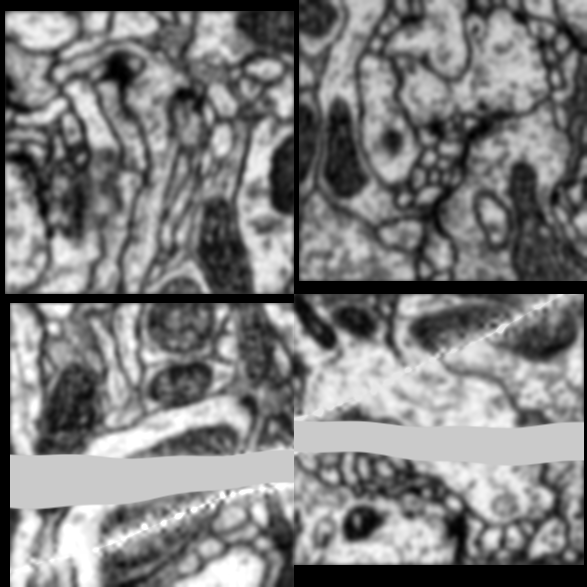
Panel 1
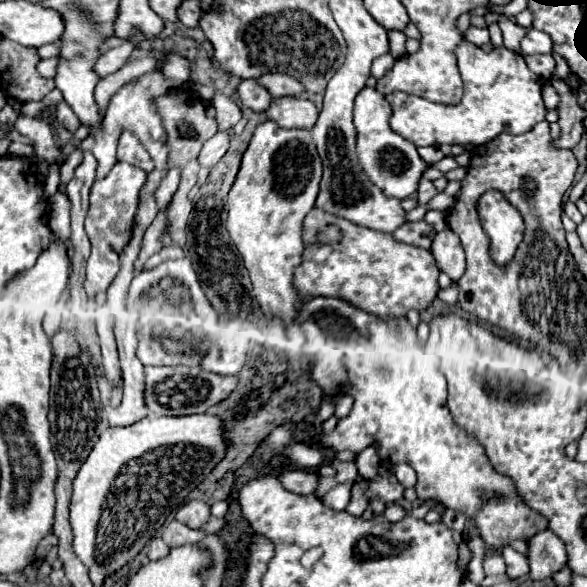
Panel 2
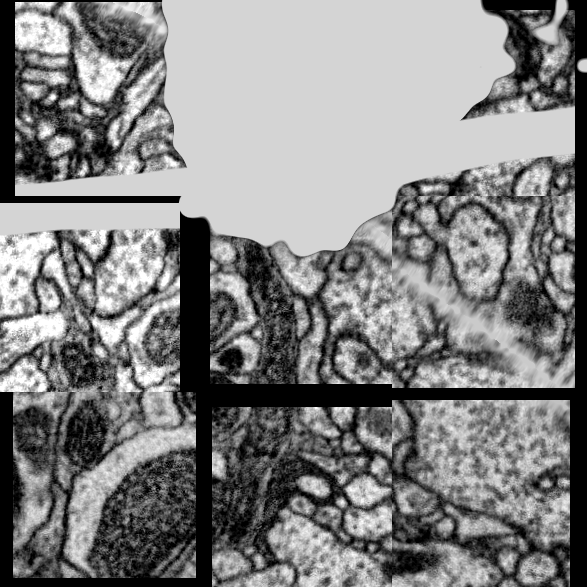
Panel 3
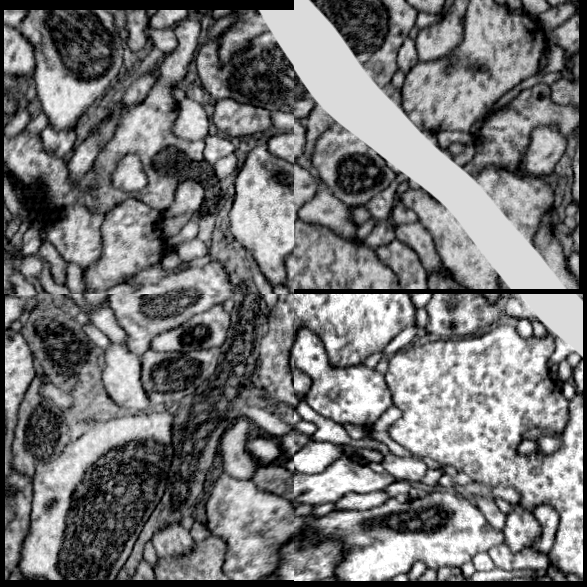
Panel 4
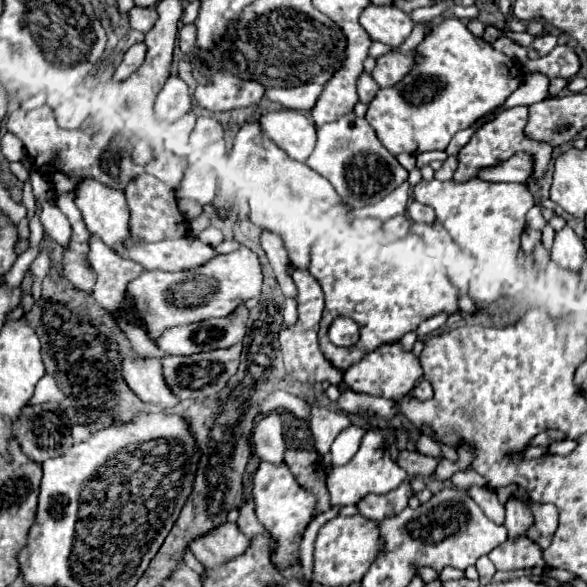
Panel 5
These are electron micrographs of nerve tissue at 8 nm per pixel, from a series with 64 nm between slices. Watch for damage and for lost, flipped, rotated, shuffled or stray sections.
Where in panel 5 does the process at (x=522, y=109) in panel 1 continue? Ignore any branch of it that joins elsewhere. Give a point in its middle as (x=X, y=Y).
(x=474, y=77)

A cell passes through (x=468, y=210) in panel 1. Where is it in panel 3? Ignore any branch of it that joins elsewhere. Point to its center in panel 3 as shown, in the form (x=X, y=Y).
(x=521, y=310)

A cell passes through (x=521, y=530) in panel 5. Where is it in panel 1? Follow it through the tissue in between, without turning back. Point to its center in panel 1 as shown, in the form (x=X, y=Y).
(x=551, y=534)

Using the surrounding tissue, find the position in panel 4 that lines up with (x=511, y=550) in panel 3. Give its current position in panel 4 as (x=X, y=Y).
(x=501, y=514)

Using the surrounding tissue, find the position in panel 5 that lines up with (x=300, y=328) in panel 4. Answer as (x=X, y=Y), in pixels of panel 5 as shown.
(x=335, y=314)

